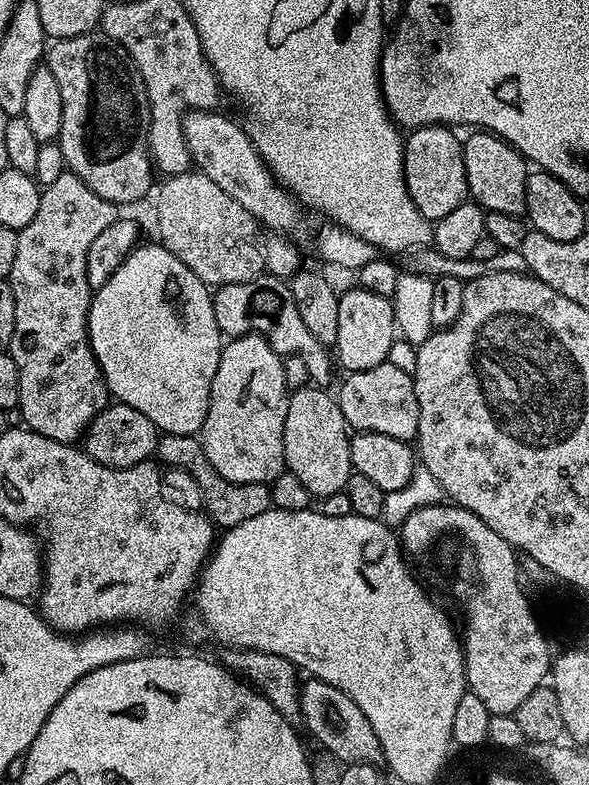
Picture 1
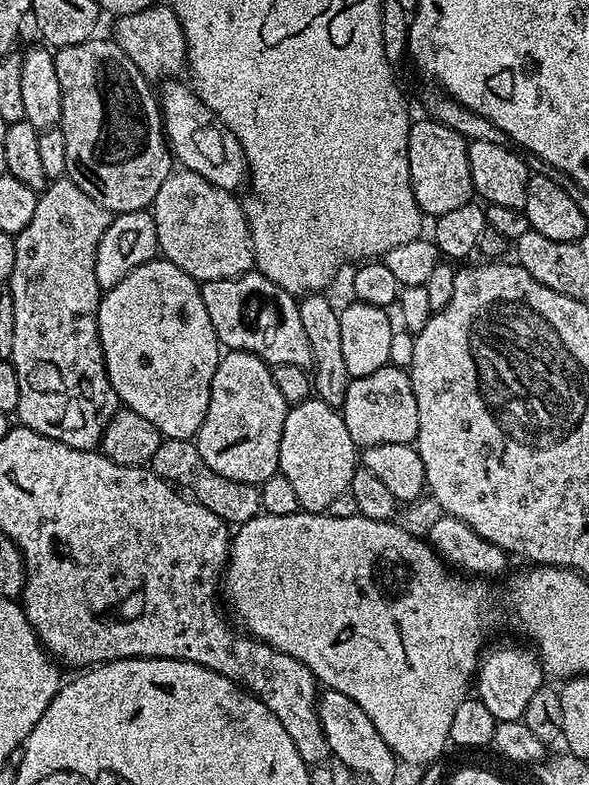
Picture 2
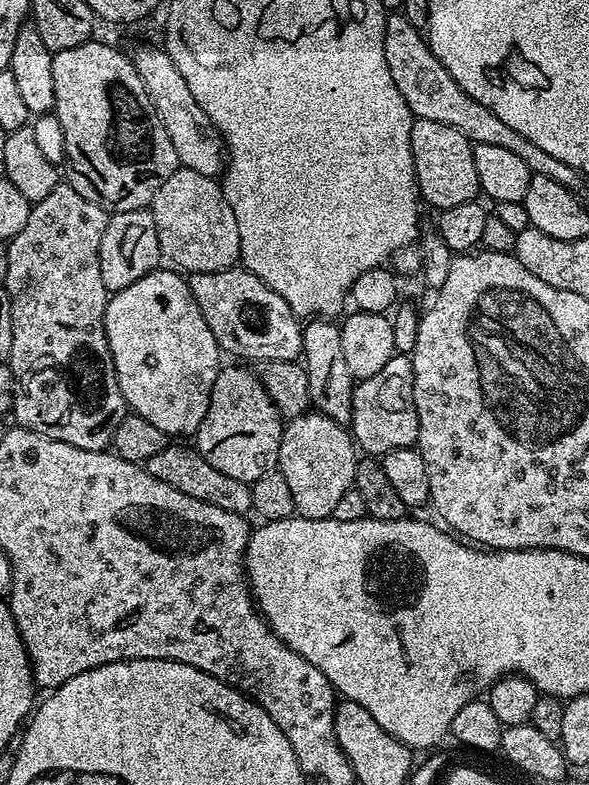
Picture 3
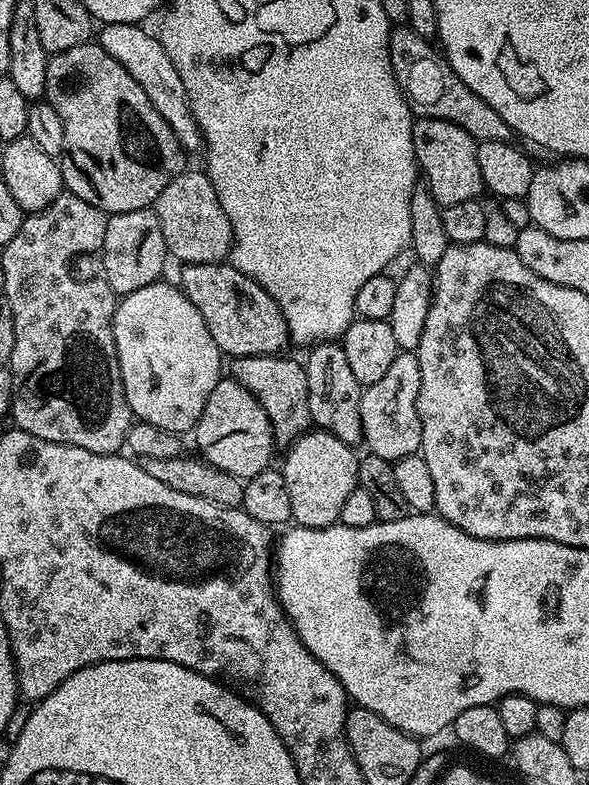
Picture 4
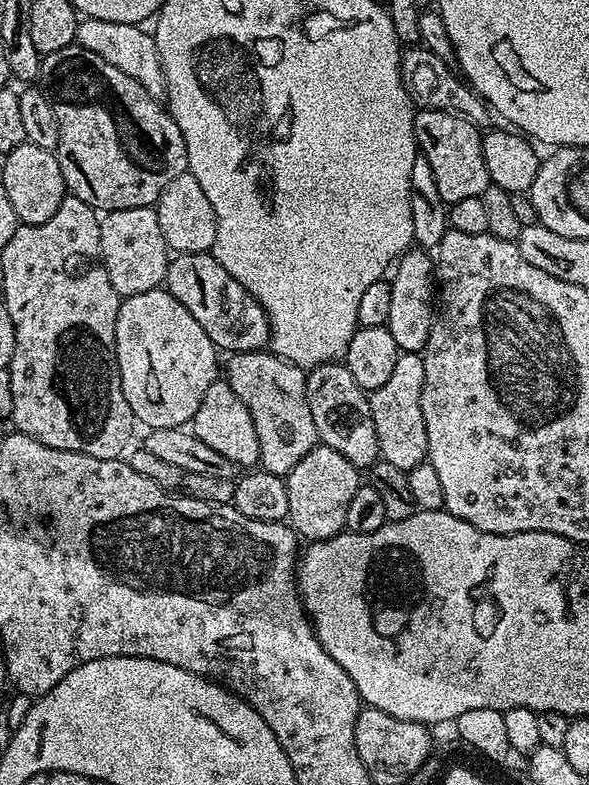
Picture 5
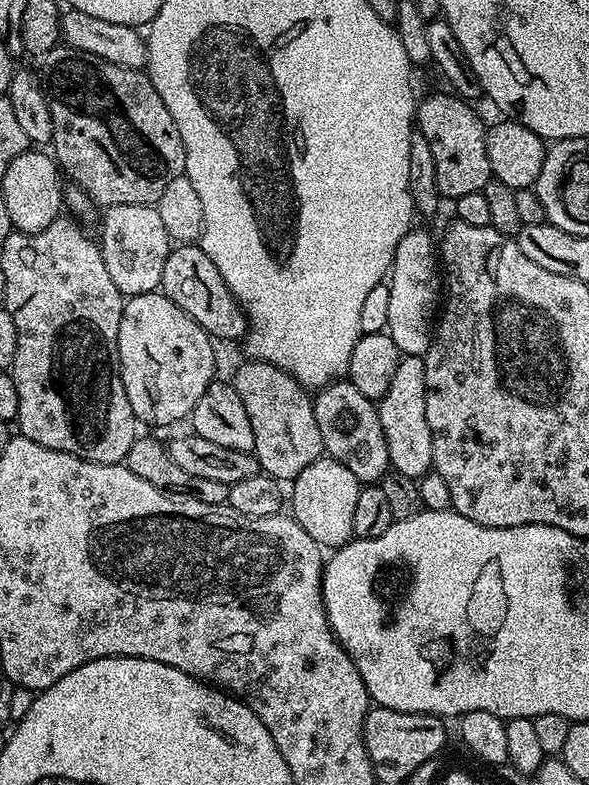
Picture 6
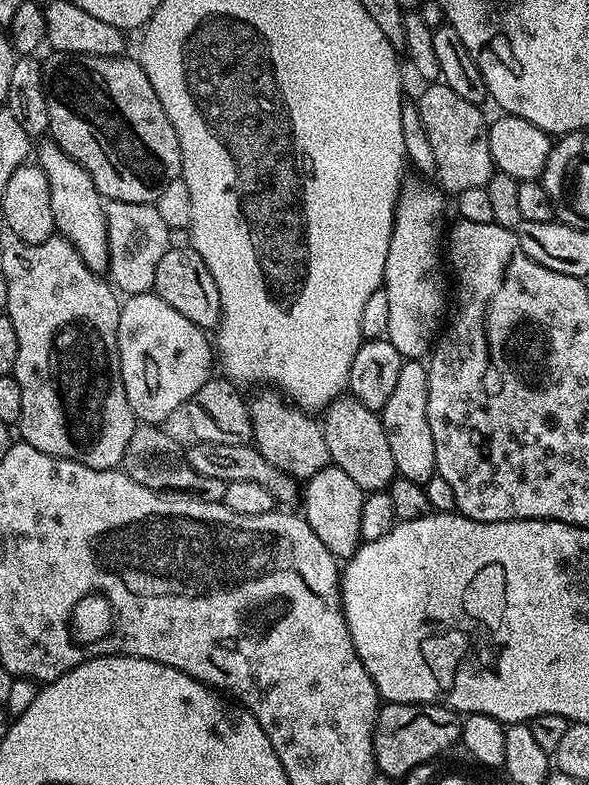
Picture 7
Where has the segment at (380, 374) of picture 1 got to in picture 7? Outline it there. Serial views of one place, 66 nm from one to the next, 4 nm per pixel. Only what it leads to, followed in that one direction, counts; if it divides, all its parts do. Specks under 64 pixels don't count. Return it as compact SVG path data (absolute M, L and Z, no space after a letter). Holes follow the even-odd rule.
M405 359L398 382L390 398L386 401L384 411L379 413L384 423L386 439L390 441L390 450L394 454L394 466L397 473L410 482L427 484L431 476L436 475L434 458L434 434L430 434L430 422L426 418L426 398L428 397L428 370L420 360Z

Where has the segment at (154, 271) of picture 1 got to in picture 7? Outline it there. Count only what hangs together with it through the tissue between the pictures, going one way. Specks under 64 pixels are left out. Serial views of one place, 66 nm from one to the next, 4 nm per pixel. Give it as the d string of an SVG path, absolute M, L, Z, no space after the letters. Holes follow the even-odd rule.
M155 291L129 296L121 303L118 318L118 354L126 398L137 421L145 424L163 425L167 416L174 415L179 408L181 411L188 401L194 398L194 394L198 394L198 390L202 390L202 386L206 386L206 382L214 376L214 348L210 343L209 333L190 322L190 318L178 314L174 306L162 302L162 298L157 296Z

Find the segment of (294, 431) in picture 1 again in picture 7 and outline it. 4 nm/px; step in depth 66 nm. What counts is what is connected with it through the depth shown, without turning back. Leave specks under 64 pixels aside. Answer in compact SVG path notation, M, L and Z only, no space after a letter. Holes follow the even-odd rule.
M329 466L318 470L318 474L311 476L302 488L302 515L304 521L318 534L322 546L330 550L330 554L337 558L352 556L360 547L360 530L362 524L362 502L365 498L364 491L346 474L346 470Z

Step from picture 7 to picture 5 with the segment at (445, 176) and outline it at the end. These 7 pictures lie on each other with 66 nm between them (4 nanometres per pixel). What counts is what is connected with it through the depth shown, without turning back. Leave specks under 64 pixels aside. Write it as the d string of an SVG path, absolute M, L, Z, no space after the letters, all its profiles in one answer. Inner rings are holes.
M420 108L414 118L414 134L419 155L424 156L426 162L430 162L430 170L434 170L434 182L444 204L484 195L490 181L486 158L482 158L482 132L479 127L457 112Z

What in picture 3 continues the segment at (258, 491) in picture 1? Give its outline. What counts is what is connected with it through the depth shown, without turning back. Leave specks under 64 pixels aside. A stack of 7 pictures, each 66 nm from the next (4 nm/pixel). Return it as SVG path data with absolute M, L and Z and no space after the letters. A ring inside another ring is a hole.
M169 442L165 448L158 450L158 454L146 462L149 474L158 478L158 482L166 482L166 486L174 486L174 490L182 490L182 494L190 494L190 498L198 498L198 502L247 517L252 512L252 485L238 482L238 478L230 478L222 474L222 470L214 470L214 466L210 466L210 462L206 462L195 447L188 445L187 448L184 444L187 443Z

